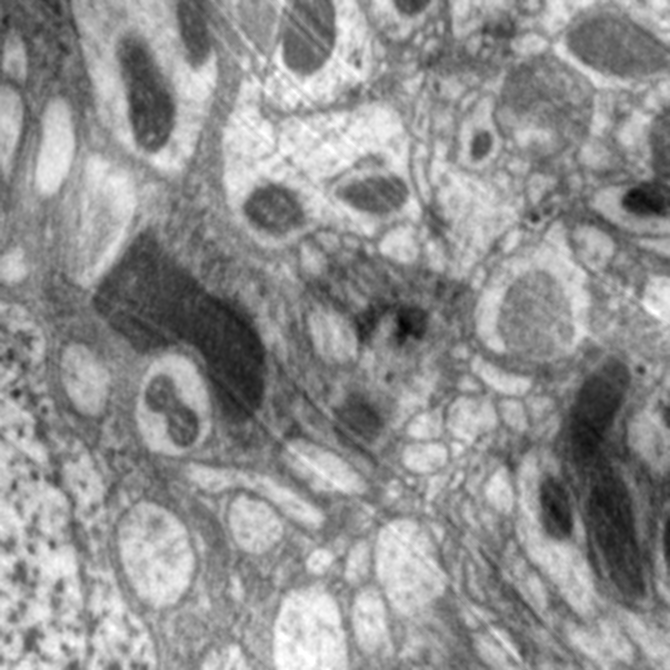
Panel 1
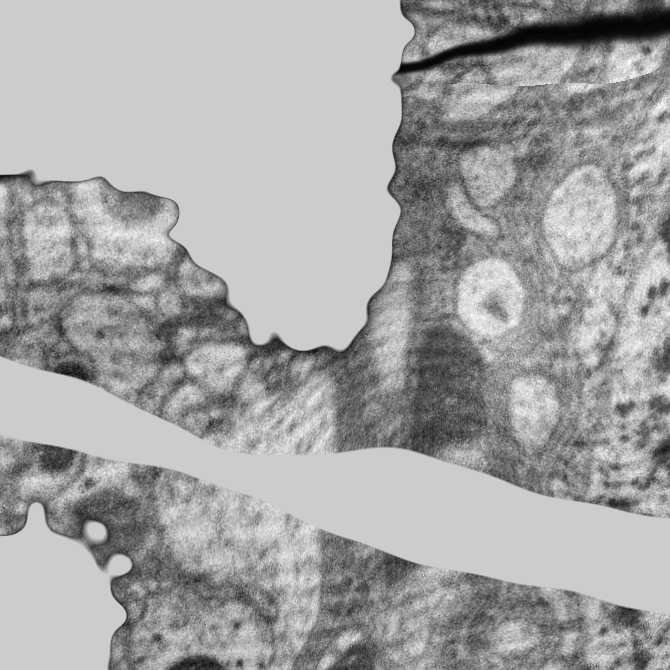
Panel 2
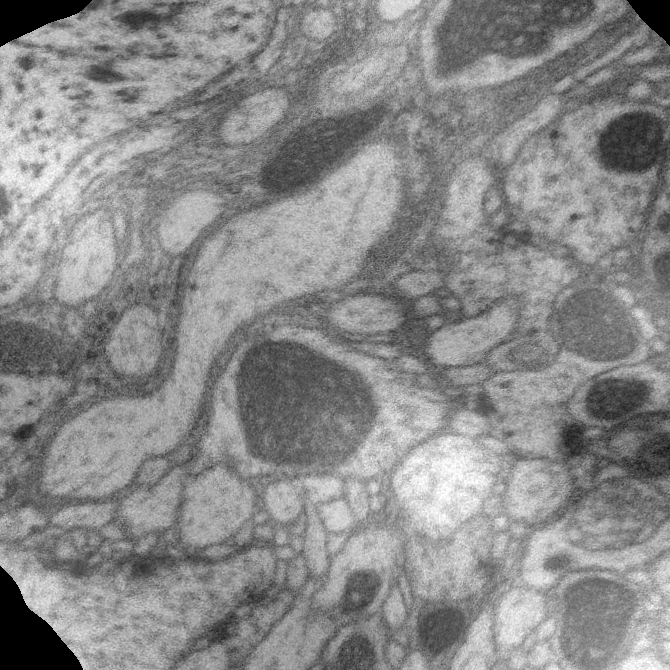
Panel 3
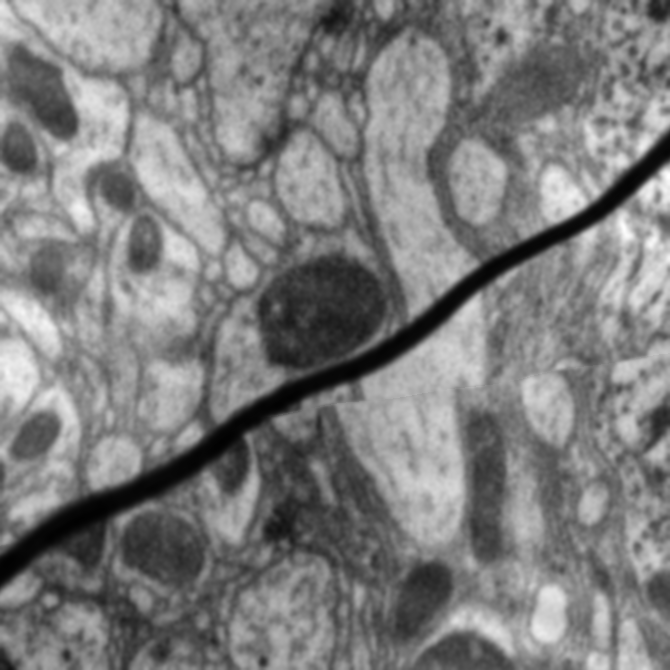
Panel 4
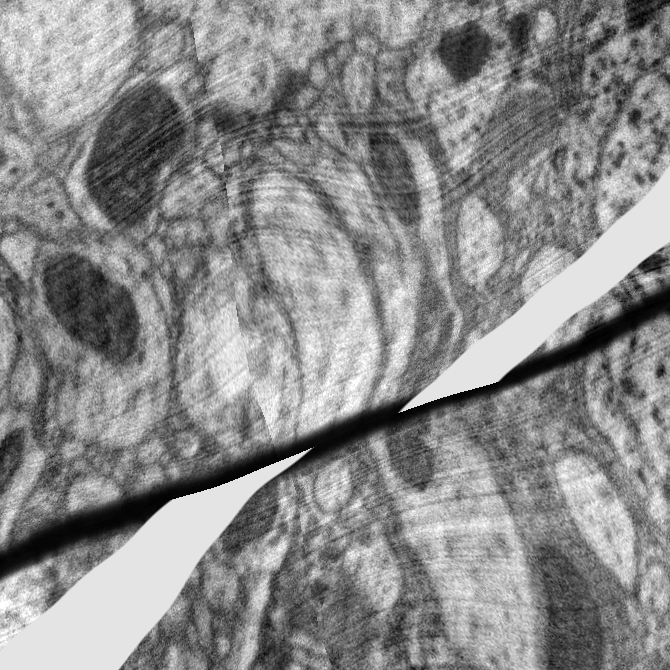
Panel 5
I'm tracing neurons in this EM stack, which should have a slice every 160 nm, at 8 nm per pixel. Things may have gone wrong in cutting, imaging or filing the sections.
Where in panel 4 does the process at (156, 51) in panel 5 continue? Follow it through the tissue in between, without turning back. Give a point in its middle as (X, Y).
(187, 59)

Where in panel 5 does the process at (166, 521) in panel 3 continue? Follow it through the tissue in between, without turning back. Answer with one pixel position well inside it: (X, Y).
(350, 195)

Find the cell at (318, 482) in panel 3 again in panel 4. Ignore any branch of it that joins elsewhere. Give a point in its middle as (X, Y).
(242, 272)

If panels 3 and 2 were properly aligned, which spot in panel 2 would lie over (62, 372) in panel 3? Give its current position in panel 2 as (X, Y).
(558, 111)

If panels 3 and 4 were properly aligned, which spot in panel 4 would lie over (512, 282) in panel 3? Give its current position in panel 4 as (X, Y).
(253, 508)

